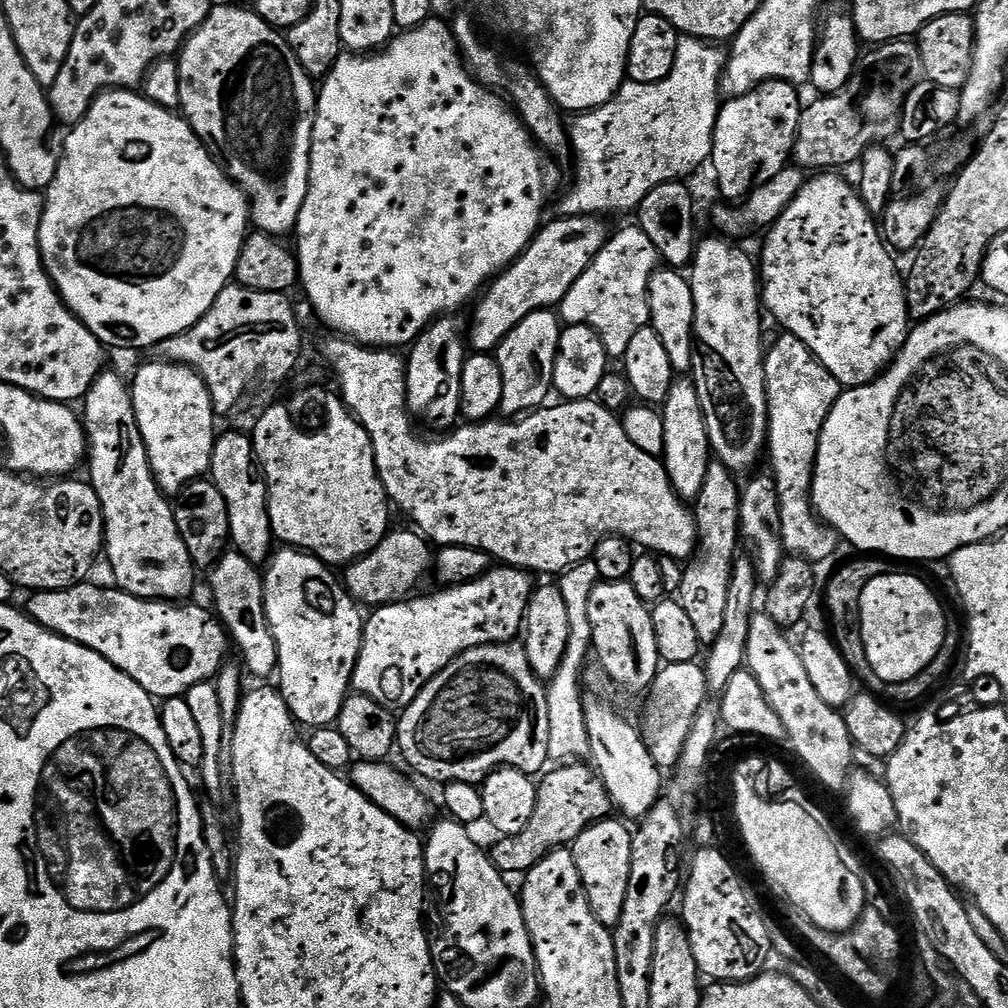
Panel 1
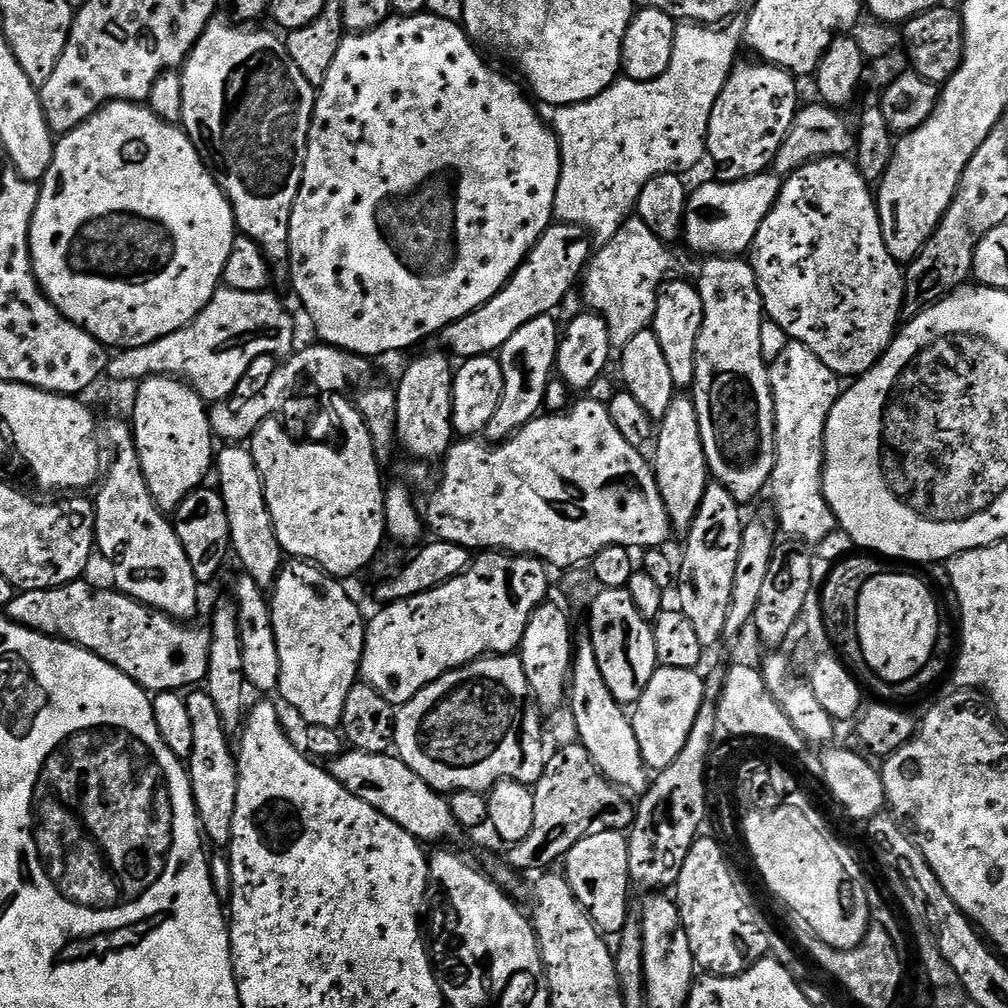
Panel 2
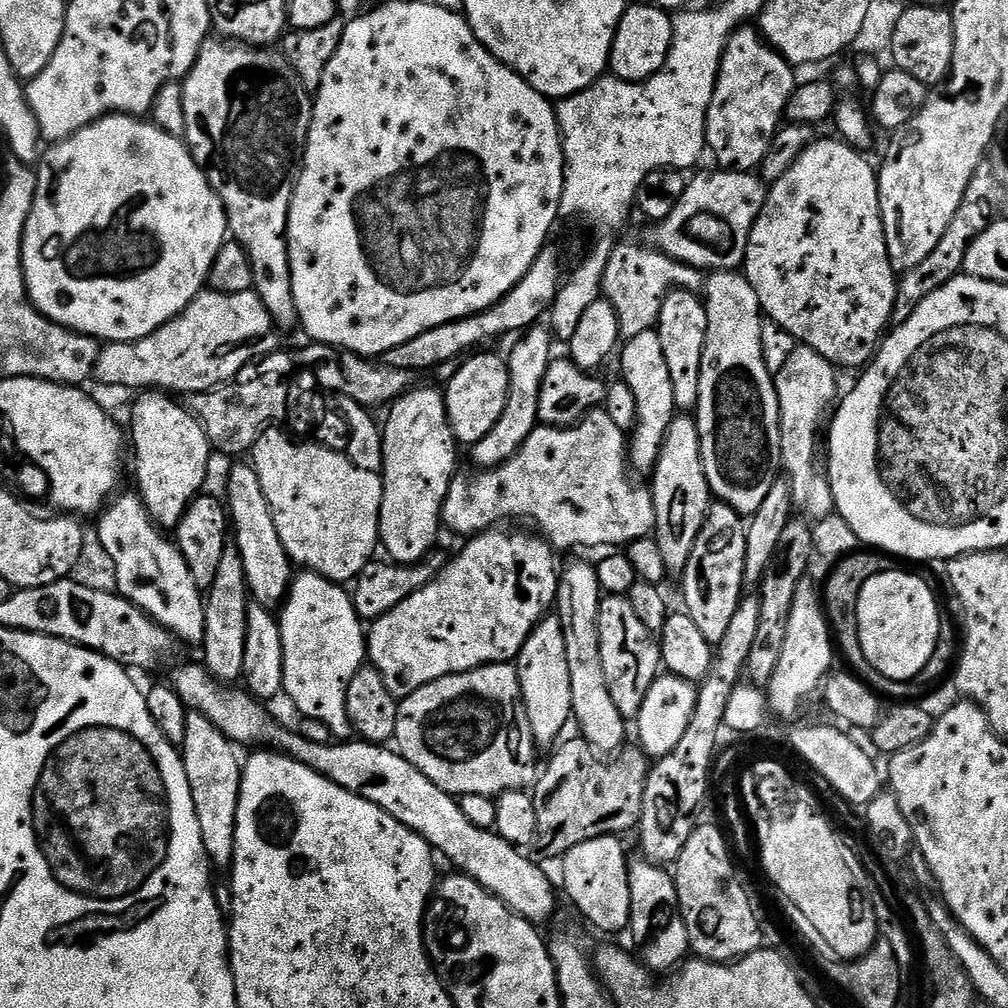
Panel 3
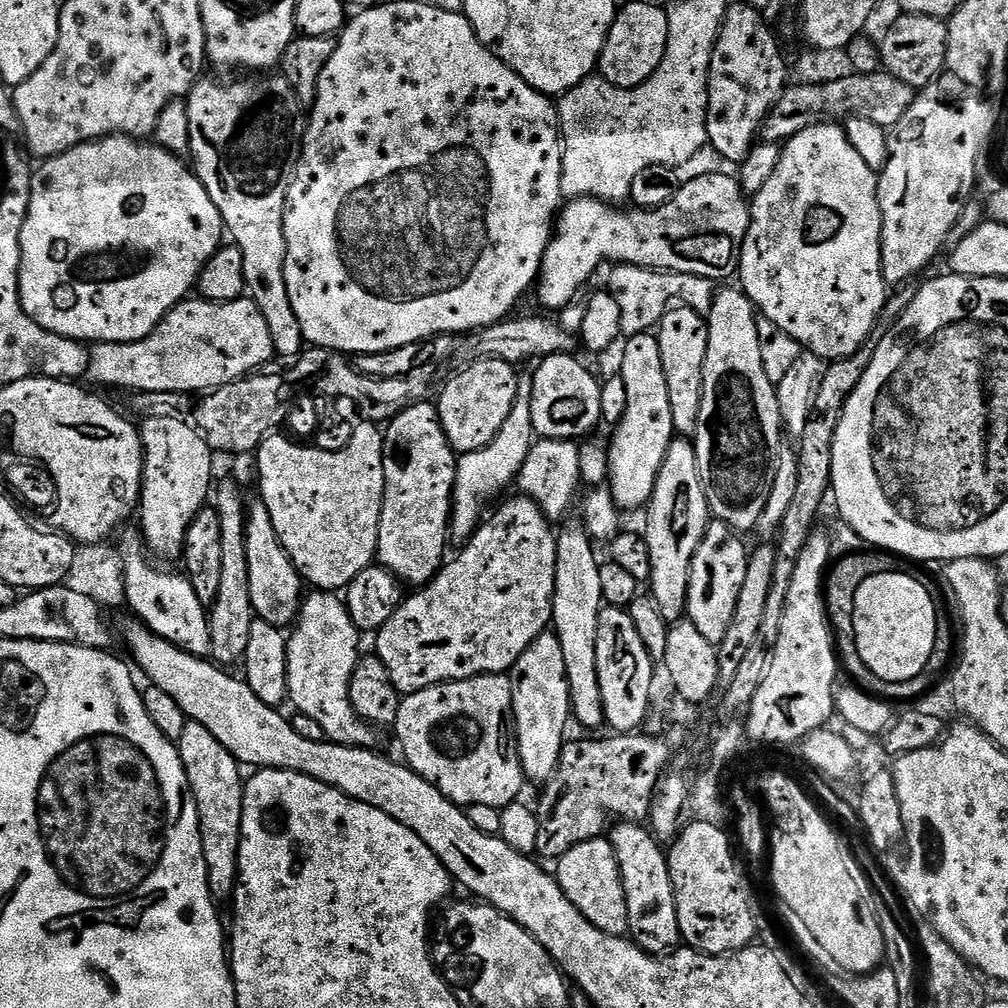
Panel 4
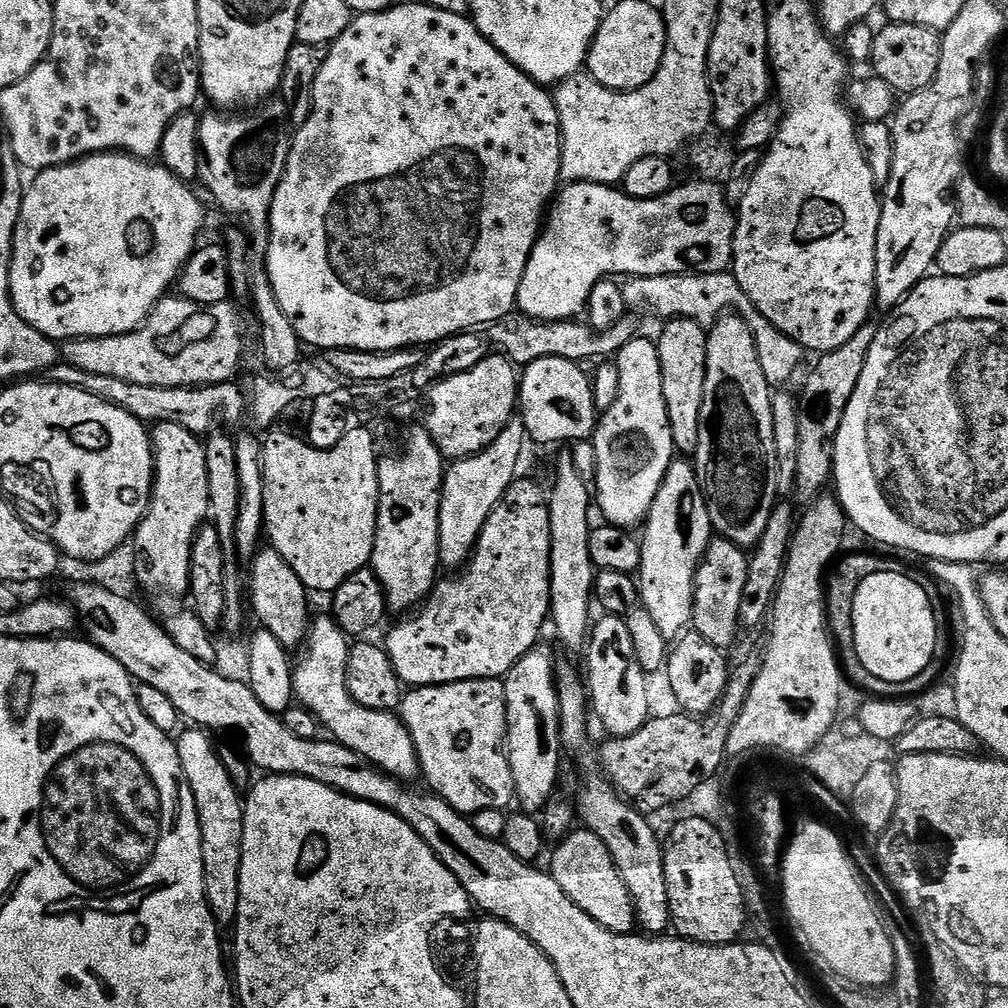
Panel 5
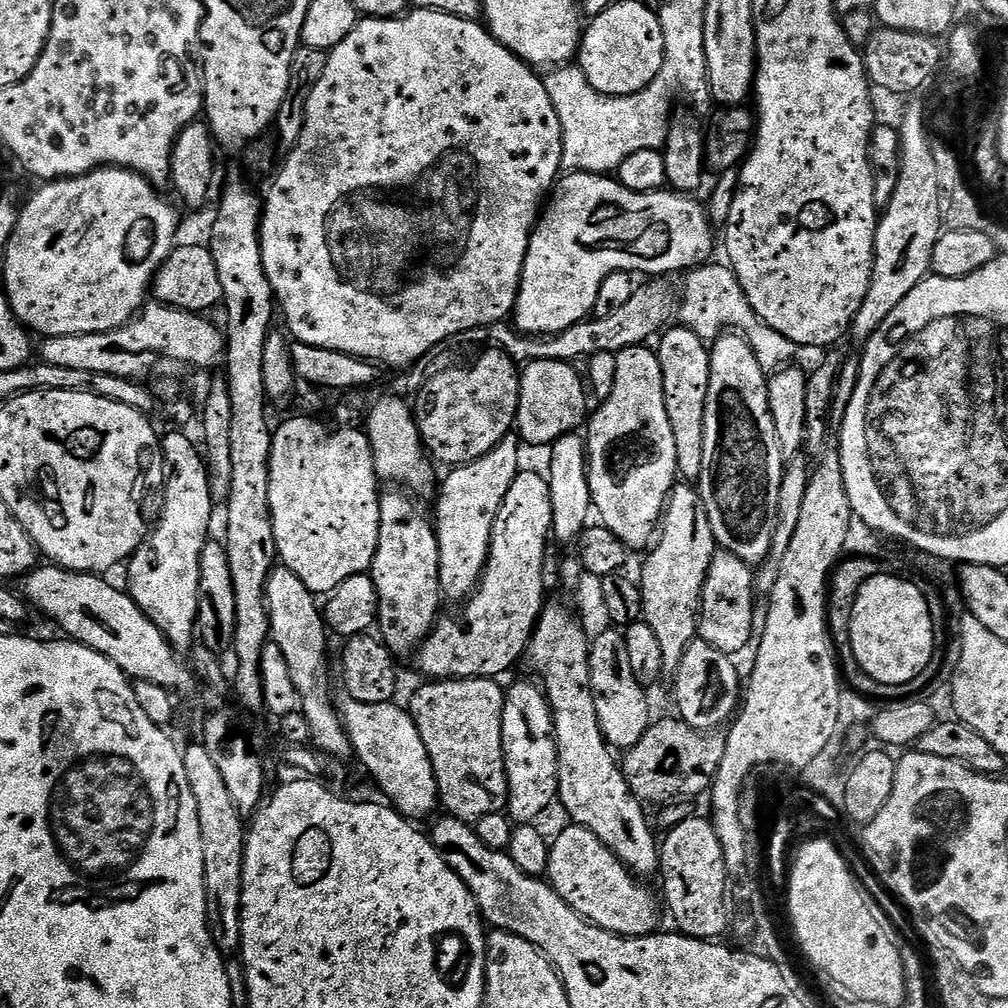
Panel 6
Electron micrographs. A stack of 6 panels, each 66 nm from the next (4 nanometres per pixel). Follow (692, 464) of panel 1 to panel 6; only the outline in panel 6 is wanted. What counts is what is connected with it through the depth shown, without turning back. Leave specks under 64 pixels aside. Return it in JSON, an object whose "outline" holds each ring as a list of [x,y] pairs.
{"outline":[[[677,483],[664,506],[658,539],[651,545],[644,569],[638,575],[640,598],[644,602],[642,620],[658,637],[665,673],[675,674],[686,650],[697,639],[702,586],[717,550],[699,491],[691,483]]]}

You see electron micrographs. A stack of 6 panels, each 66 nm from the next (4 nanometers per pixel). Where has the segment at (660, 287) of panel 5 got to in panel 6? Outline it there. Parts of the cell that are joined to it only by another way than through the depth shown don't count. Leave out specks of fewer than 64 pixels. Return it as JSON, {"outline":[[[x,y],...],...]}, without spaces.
{"outline":[[[709,262],[693,268],[683,277],[684,300],[682,296],[682,308],[684,304],[683,327],[692,328],[698,338],[705,342],[715,342],[721,334],[729,330],[735,330],[748,341],[748,345],[754,350],[758,358],[758,366],[762,366],[765,374],[778,371],[779,368],[789,367],[798,353],[798,346],[790,342],[774,326],[766,323],[762,317],[750,306],[750,298],[742,290],[738,278],[732,273],[727,263]]]}

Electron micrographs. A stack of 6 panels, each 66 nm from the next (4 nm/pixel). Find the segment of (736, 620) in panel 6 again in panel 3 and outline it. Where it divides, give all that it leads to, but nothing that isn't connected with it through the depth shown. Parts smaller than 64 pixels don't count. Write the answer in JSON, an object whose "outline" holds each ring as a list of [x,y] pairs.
{"outline":[[[719,502],[713,503],[708,509],[702,530],[694,542],[694,550],[690,550],[690,558],[686,562],[682,573],[684,579],[683,611],[694,618],[694,626],[702,633],[702,638],[713,646],[722,642],[730,622],[734,619],[734,610],[738,610],[740,601],[746,592],[744,570],[746,568],[746,534],[748,533],[745,521],[730,506]]]}

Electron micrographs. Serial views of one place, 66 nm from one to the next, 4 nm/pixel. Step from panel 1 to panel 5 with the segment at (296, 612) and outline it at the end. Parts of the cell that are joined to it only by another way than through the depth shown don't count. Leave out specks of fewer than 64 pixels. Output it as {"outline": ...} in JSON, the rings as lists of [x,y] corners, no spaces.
{"outline":[[[325,614],[311,621],[310,631],[302,651],[294,664],[292,681],[296,691],[295,699],[303,707],[310,709],[319,718],[323,731],[337,744],[345,744],[350,750],[354,750],[362,758],[366,758],[370,764],[376,765],[387,776],[395,776],[401,782],[412,782],[415,776],[421,775],[420,759],[414,746],[414,738],[410,730],[406,730],[403,720],[396,712],[383,712],[382,710],[370,710],[366,706],[358,706],[346,686],[346,670],[348,669],[348,650],[350,637],[347,632],[341,630],[331,615]]]}

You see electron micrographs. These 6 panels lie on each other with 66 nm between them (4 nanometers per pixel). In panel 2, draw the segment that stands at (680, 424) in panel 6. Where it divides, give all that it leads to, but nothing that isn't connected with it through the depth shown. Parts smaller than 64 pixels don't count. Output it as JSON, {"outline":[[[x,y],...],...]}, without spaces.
{"outline":[[[669,279],[660,286],[660,297],[656,299],[656,313],[652,319],[651,331],[655,332],[659,344],[662,345],[662,355],[666,358],[670,378],[674,378],[674,386],[677,390],[691,389],[694,382],[694,370],[696,369],[696,347],[698,346],[698,334],[702,330],[702,298],[700,289],[695,283],[688,280]]]}

